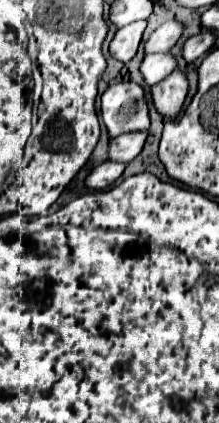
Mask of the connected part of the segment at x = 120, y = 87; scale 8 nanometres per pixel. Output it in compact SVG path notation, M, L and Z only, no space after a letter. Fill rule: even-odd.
M118 82L108 86L100 98L100 112L110 138L124 132L148 130L150 126L144 90L134 82Z

